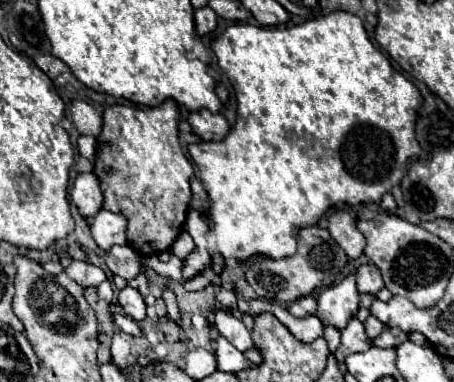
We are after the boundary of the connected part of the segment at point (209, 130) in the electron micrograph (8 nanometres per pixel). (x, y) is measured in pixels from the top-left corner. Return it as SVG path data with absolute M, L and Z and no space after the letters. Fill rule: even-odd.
M208 109L192 111L188 115L188 121L194 133L198 133L204 141L222 141L230 131L226 117L220 113L210 113Z

